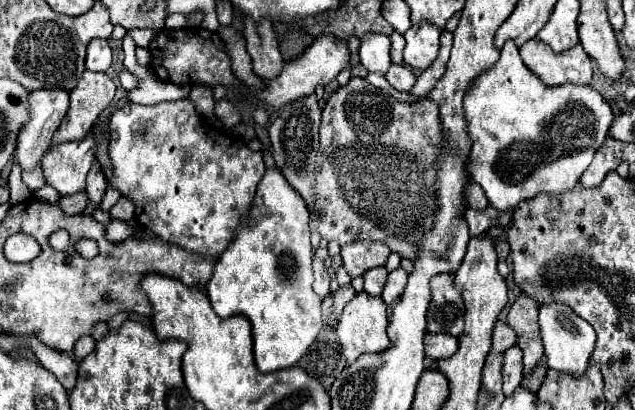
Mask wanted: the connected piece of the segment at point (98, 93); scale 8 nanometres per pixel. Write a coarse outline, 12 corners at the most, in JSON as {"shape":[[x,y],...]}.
{"shape":[[85,71],[51,145],[83,141],[113,101],[107,73]]}

